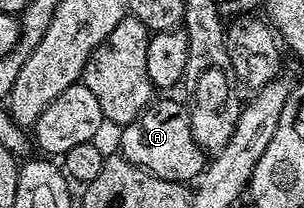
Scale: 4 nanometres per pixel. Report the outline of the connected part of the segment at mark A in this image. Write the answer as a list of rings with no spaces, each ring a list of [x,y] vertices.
[[[154,100],[130,125],[124,126],[120,133],[120,156],[139,167],[151,170],[159,175],[159,179],[193,183],[205,170],[207,154],[191,135],[189,111],[182,102],[180,105],[177,101]]]

